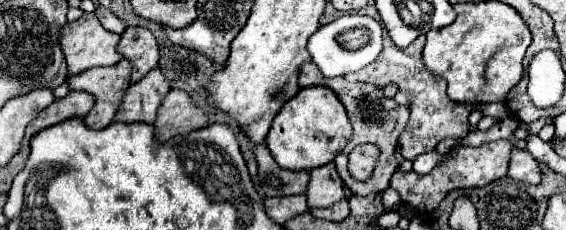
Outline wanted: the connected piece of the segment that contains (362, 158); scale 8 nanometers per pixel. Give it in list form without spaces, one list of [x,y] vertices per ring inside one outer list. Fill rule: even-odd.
[[[360,144],[350,152],[348,170],[358,181],[365,181],[371,177],[376,160],[380,156],[380,148],[374,144]]]

